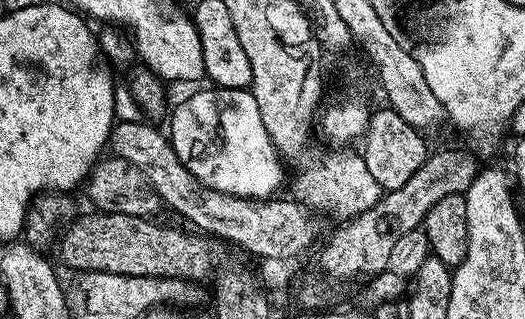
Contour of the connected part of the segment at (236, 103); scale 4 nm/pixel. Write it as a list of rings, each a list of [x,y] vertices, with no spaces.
[[[209,88],[192,94],[178,110],[173,110],[169,118],[168,136],[180,163],[194,172],[208,189],[224,191],[237,197],[273,198],[277,194],[274,192],[282,185],[284,162],[264,127],[264,119],[260,119],[260,107],[256,107],[254,94],[249,89]]]

